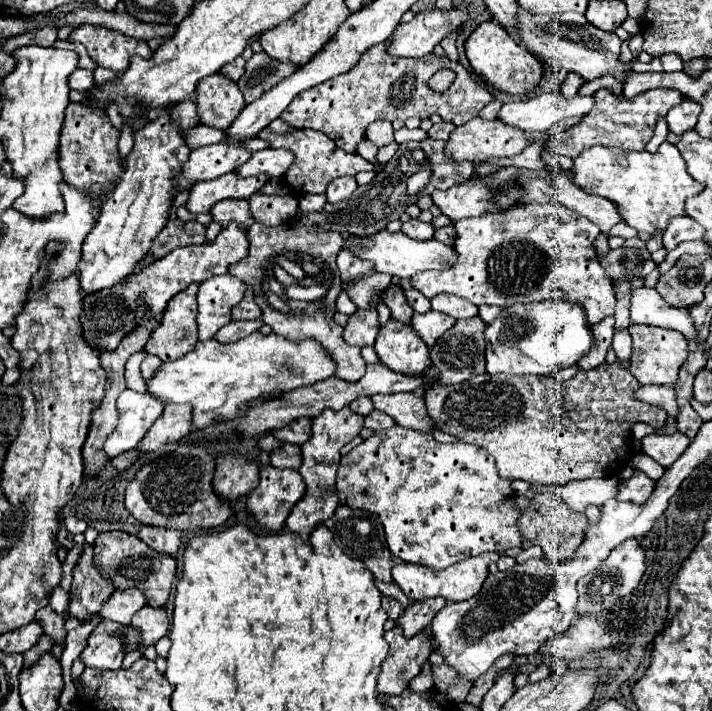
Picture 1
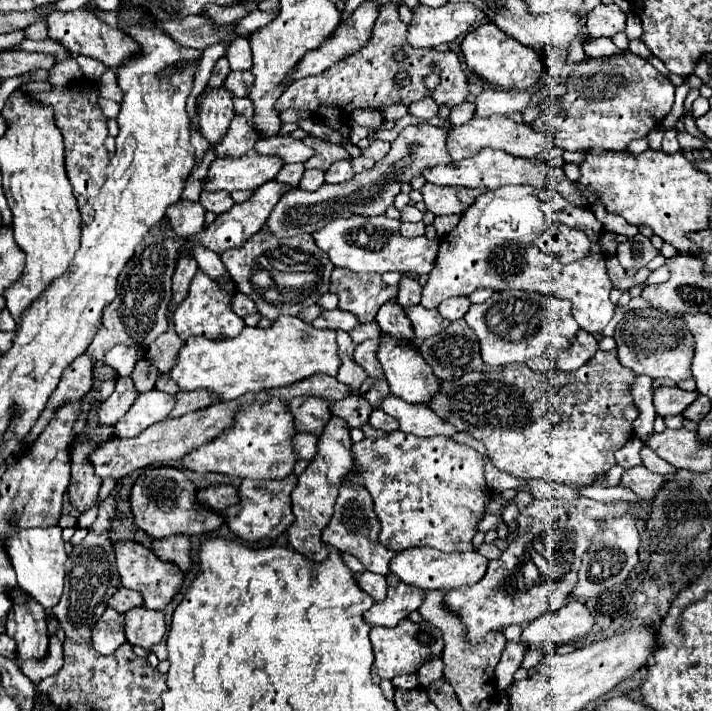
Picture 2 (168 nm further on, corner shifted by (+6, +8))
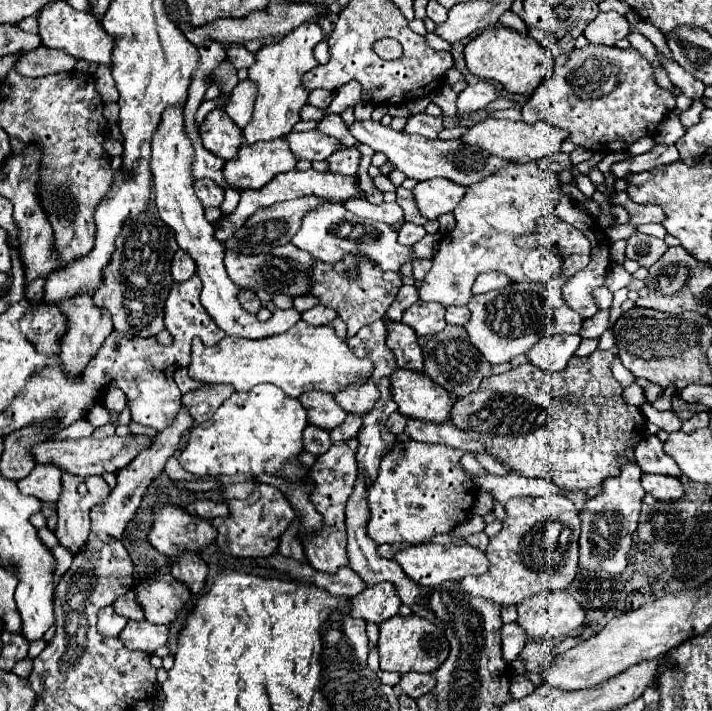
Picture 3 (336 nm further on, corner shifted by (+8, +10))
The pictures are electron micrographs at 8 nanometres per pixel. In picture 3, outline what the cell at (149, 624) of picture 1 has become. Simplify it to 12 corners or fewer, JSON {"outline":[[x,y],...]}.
{"outline":[[129,620],[119,640],[129,650],[155,654],[167,626]]}

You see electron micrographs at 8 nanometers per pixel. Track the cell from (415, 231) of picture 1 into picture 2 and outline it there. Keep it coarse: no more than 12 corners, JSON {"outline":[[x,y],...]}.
{"outline":[[401,222],[403,236],[423,236],[423,222]]}

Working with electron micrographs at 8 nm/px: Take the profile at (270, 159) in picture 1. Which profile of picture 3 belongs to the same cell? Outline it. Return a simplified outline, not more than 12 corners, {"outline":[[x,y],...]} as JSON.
{"outline":[[319,130],[285,136],[301,160],[327,160],[341,142]]}

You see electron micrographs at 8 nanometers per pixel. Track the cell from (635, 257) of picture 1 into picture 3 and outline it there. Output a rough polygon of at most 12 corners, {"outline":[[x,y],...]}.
{"outline":[[633,234],[627,258],[649,268],[667,252],[667,242]]}

